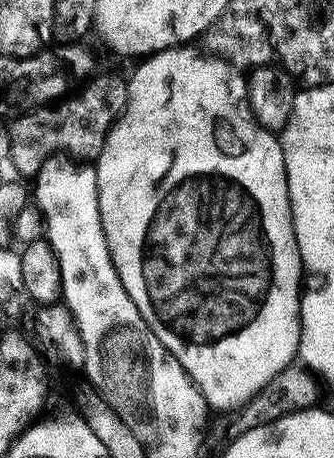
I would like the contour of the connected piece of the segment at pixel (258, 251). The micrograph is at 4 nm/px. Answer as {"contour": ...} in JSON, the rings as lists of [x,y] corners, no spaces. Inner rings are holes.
{"contour":[[[195,47],[163,49],[160,53],[150,54],[146,59],[138,62],[140,65],[136,69],[135,74],[132,75],[131,81],[128,80],[126,82],[127,105],[124,107],[123,112],[119,114],[111,130],[108,131],[103,149],[100,151],[97,164],[94,166],[97,199],[99,200],[99,218],[101,219],[101,227],[107,240],[113,267],[117,271],[125,291],[129,291],[129,299],[133,299],[133,303],[137,303],[137,311],[141,311],[141,315],[145,319],[145,323],[153,331],[153,335],[157,335],[157,339],[161,339],[161,343],[165,348],[178,359],[181,367],[190,375],[191,382],[199,388],[201,395],[206,399],[208,406],[212,410],[232,409],[232,411],[238,411],[247,404],[249,399],[253,399],[253,395],[257,395],[261,391],[261,387],[265,387],[265,383],[269,383],[269,379],[273,379],[280,371],[286,369],[288,365],[296,360],[299,352],[299,303],[301,300],[299,276],[304,276],[305,270],[303,261],[299,257],[294,224],[291,222],[291,200],[289,199],[289,187],[287,186],[282,140],[276,134],[270,133],[268,129],[263,129],[256,123],[255,116],[251,113],[251,108],[247,102],[247,77],[236,66],[230,65],[229,62],[223,61],[220,57],[213,57],[198,48],[196,48],[197,50],[191,48]]]}

